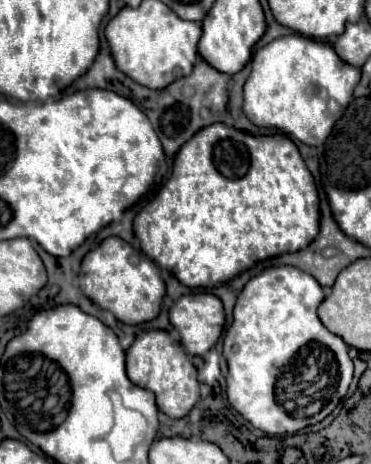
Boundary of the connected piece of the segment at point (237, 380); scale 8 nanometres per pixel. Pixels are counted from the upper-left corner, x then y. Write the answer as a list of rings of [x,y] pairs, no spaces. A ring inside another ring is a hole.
[[[290,265],[262,271],[252,277],[238,295],[234,321],[224,337],[228,365],[227,399],[244,419],[268,435],[296,433],[308,425],[320,423],[334,411],[352,381],[354,365],[348,357],[348,345],[338,335],[330,333],[316,315],[322,299],[324,291],[320,283],[312,275]]]

